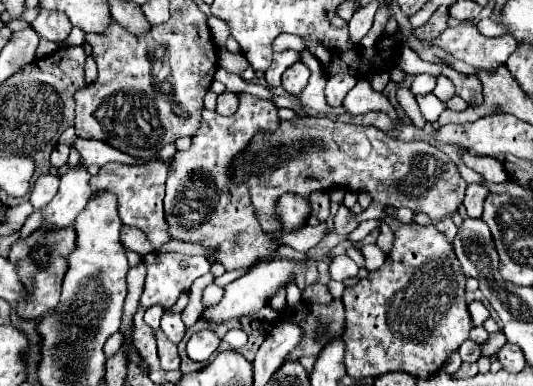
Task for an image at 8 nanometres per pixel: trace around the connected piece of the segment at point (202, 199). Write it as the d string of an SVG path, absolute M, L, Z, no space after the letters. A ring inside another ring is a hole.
M246 93L240 95L240 107L230 117L208 113L206 109L202 111L200 131L192 135L190 149L176 153L170 167L172 171L168 171L164 211L172 239L206 245L216 251L216 261L222 263L226 271L250 267L256 259L276 251L278 245L272 241L272 235L262 233L260 223L254 217L248 189L232 181L228 165L248 147L256 131L276 131L278 123L278 109L270 101ZM202 179L210 179L210 183L204 183Z

